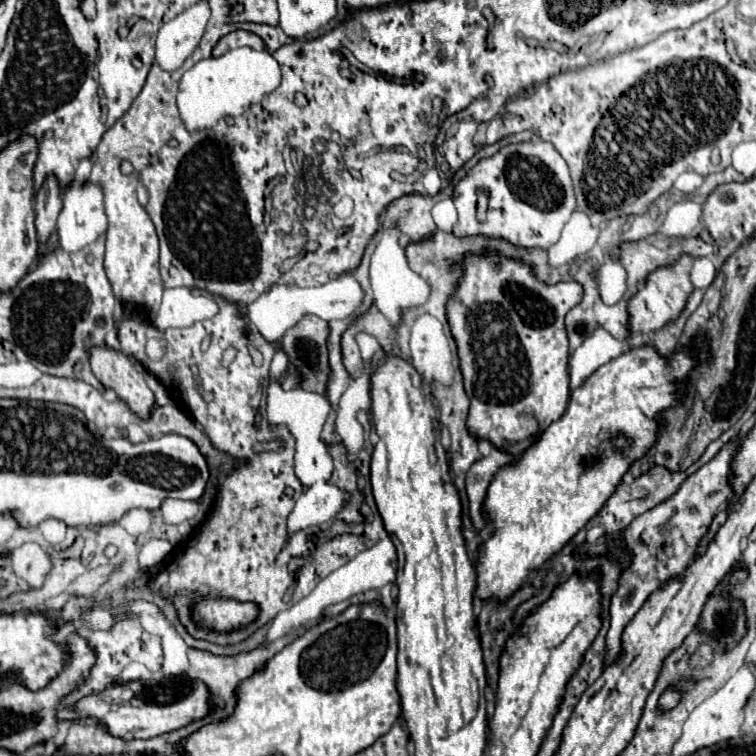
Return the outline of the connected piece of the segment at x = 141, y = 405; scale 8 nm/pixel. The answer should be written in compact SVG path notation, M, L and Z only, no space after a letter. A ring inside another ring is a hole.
M106 345L90 347L88 355L92 373L98 377L98 381L106 389L114 389L138 417L148 417L148 409L156 405L154 393L148 389L144 377L134 369L130 359L122 351Z

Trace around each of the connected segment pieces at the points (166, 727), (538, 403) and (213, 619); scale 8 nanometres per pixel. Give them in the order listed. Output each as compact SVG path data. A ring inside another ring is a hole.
M174 677L174 679L160 679L160 681L130 681L112 685L104 693L84 697L76 705L76 713L80 719L92 717L104 723L112 735L122 739L150 739L180 727L186 727L192 721L204 719L208 713L214 711L212 693L200 679L188 677Z
M490 249L466 253L462 265L464 273L456 281L446 317L458 349L464 391L470 399L468 429L516 455L568 407L564 315L580 303L582 287L576 281L546 285L522 259L510 259Z
M214 597L192 603L190 615L196 627L204 627L214 633L232 633L256 621L256 617L260 615L260 607L252 601Z

